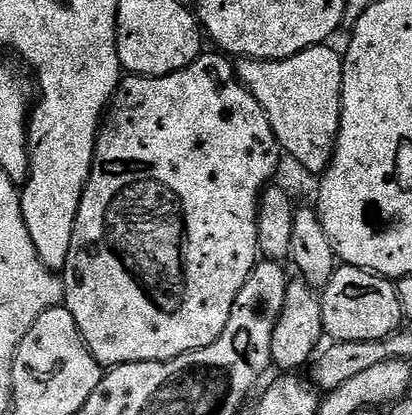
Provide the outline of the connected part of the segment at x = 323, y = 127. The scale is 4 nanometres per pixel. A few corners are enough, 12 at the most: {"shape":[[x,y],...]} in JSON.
{"shape":[[342,55],[243,58],[237,78],[277,144],[328,169],[341,123]]}

